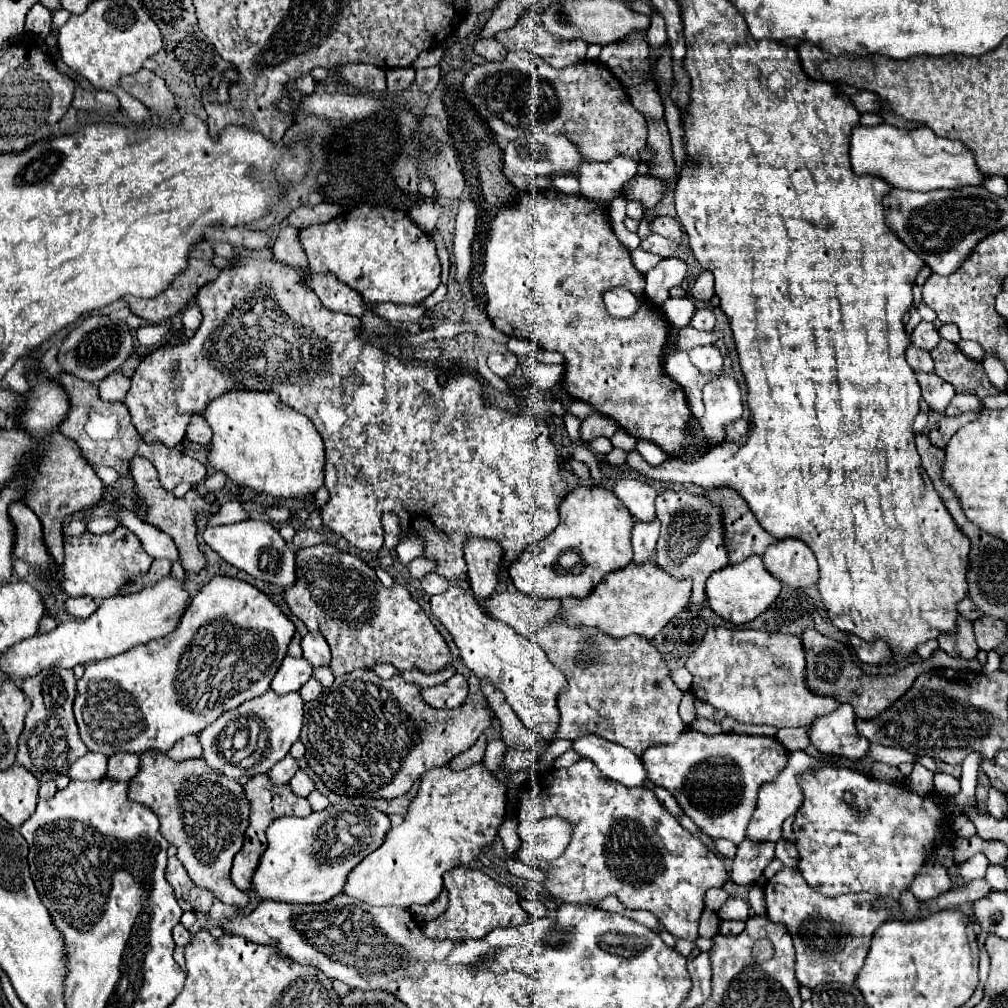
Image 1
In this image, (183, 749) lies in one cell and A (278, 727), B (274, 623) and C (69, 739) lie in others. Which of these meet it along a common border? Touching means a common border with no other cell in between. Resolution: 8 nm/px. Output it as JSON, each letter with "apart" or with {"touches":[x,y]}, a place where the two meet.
{"A":{"touches":[200,745]},"B":{"touches":[180,739]},"C":"apart"}

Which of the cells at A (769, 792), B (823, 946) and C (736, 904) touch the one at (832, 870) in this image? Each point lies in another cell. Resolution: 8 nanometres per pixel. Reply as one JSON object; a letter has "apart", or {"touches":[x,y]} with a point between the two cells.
{"A":{"touches":[802,797]},"B":{"touches":[838,895]},"C":"apart"}

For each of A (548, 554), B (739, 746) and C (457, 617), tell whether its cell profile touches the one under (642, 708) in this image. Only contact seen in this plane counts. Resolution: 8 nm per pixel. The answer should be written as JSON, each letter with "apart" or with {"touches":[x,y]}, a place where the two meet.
{"A":{"touches":[536,598]},"B":{"touches":[664,743]},"C":{"touches":[544,654]}}

